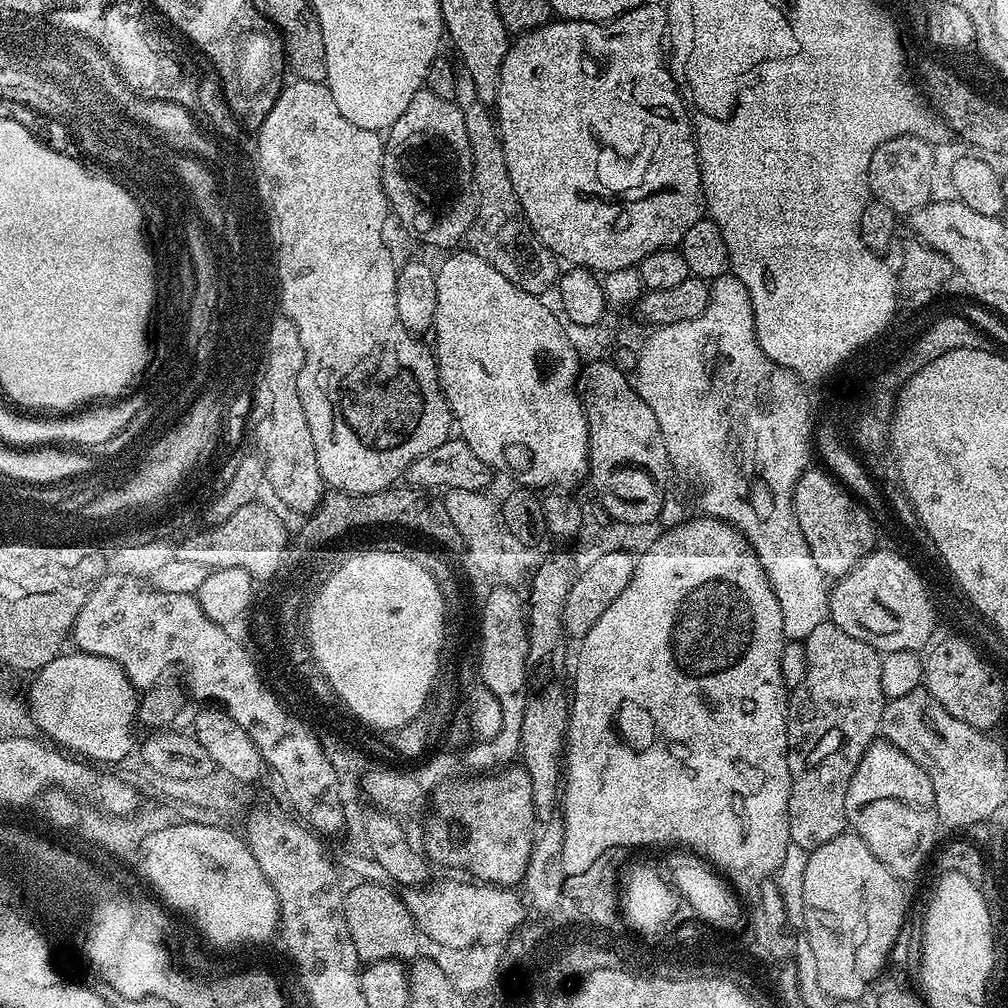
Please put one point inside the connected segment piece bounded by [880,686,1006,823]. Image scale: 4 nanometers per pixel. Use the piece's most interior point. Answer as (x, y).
(965, 766)

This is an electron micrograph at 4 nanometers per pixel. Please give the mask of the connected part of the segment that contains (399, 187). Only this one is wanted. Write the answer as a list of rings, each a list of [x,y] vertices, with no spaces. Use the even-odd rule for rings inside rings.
[[[422,90],[410,98],[410,106],[402,110],[402,118],[387,129],[380,157],[380,177],[384,183],[384,193],[393,213],[404,219],[404,224],[420,240],[438,248],[450,250],[461,243],[464,228],[474,222],[477,197],[474,192],[472,175],[472,154],[470,138],[466,136],[466,122],[452,100],[438,98],[438,94]],[[412,196],[418,199],[411,204]]]

